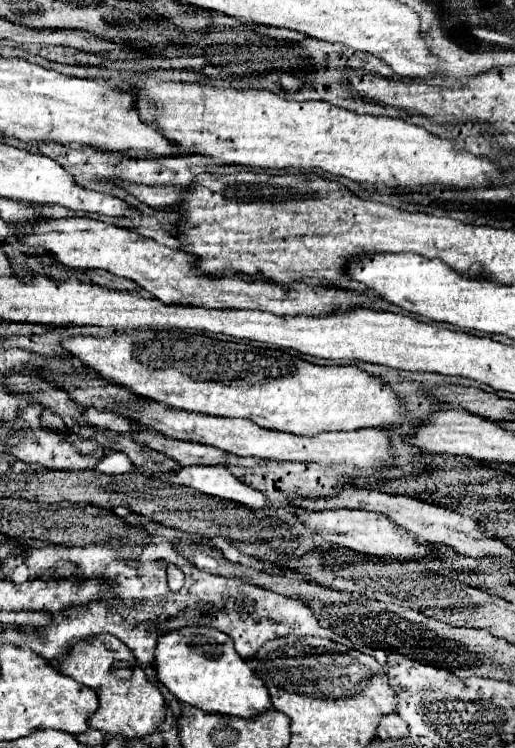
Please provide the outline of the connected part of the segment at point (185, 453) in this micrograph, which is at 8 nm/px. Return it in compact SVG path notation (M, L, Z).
M133 433L133 437L139 443L175 459L179 465L223 465L229 461L227 453L209 445L187 443L187 441L177 441L163 435L147 435L147 433Z

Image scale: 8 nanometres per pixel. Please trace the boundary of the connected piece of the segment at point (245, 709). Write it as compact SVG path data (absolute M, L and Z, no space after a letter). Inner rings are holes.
M183 627L177 631L171 631L163 637L159 637L157 649L155 649L155 669L157 669L157 681L161 681L179 701L189 703L197 709L203 709L207 713L219 713L219 715L231 715L231 717L241 717L241 719L251 719L265 715L271 705L271 695L263 681L255 675L253 669L237 655L233 649L231 637L225 633L211 629L211 627Z

